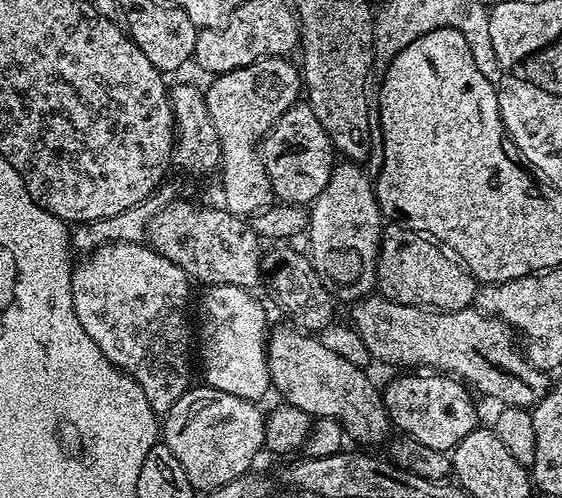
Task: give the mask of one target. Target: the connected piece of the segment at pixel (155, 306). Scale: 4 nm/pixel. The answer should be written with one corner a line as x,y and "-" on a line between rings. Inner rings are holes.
141,241
104,243
102,247
97,247
78,259
81,260
78,263
76,260
73,267
71,293
75,305
75,317
79,317
79,325
83,325
85,336
91,341
95,341
95,345
99,345
103,357
107,357
109,363
114,363
118,371
123,371
126,375
131,376
139,385
139,389
143,389
143,393
147,393
147,401
151,401
153,411
158,413
169,411
171,405
175,405
175,401
179,401
179,397
183,397
183,393
191,386
191,380
189,380
189,286
191,286
191,280
189,275
183,273
183,269
179,269
179,265
167,261
167,257
163,257

